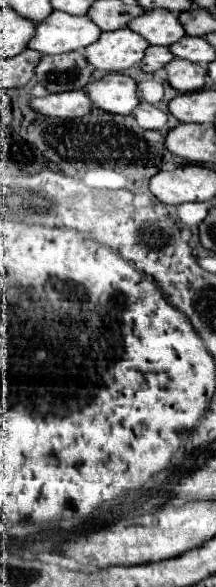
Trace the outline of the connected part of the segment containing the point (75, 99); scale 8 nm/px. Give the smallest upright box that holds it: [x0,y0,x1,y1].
[30,91,92,117]

